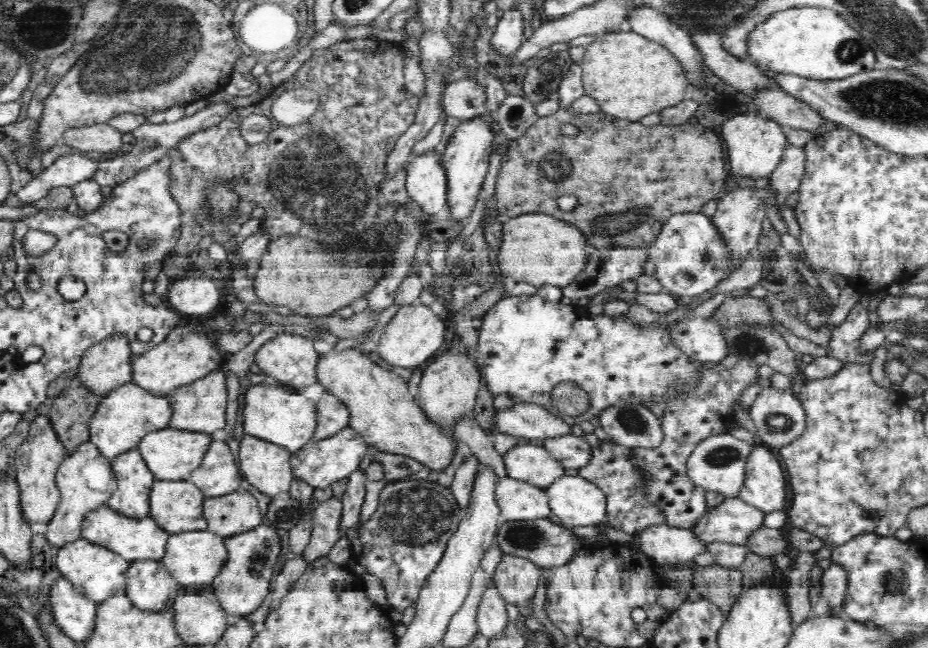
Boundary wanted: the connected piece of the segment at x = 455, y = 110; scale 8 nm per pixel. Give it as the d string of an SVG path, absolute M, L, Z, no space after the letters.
M464 77L447 83L443 90L442 110L460 121L472 120L488 111L486 91L475 77Z

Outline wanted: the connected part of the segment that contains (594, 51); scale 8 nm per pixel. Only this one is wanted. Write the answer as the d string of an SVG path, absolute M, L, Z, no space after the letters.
M634 31L611 32L586 45L586 52L580 62L583 72L585 94L596 100L599 110L611 117L628 121L639 121L643 116L682 102L688 74L678 59L665 47Z

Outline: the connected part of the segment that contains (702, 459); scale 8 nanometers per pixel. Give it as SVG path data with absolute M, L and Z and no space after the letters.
M730 433L713 434L706 437L690 454L686 463L686 474L706 491L714 491L726 497L738 497L745 478L746 457L752 452L756 444L748 444L743 440L734 438Z

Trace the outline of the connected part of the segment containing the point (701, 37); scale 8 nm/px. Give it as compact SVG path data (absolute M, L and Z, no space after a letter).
M694 30L690 37L702 55L703 64L738 92L754 95L777 85L774 71L763 71L747 59L738 59L724 50L720 34Z

